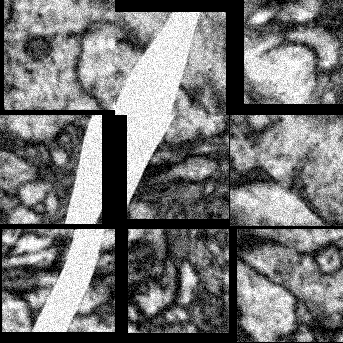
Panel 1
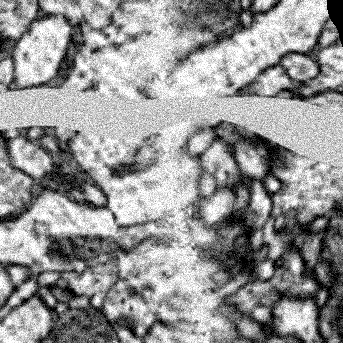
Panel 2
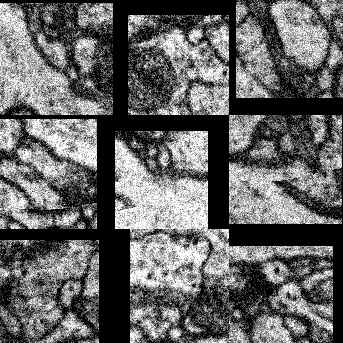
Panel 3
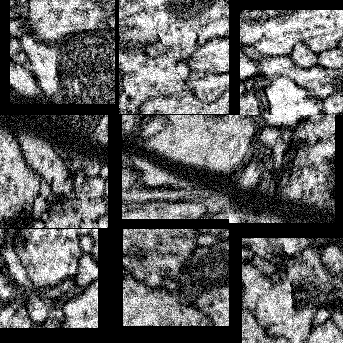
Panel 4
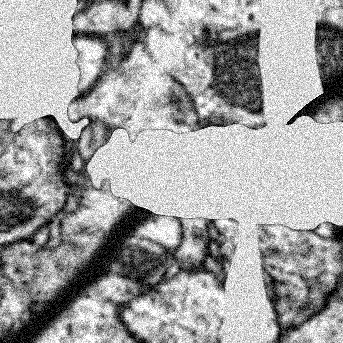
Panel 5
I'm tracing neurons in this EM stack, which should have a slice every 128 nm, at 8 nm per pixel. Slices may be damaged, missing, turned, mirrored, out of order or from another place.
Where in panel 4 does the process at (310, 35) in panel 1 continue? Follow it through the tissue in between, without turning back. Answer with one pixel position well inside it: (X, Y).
(219, 56)

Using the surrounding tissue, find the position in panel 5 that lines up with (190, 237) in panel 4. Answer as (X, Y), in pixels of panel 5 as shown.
(152, 232)

